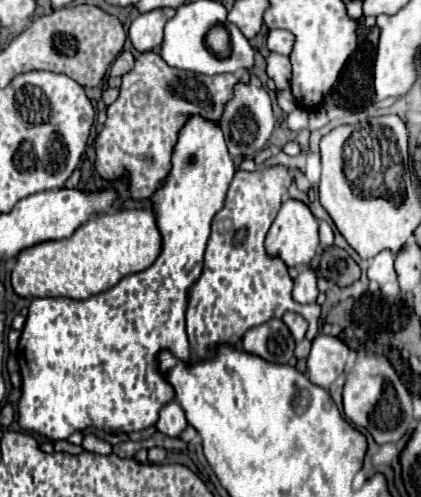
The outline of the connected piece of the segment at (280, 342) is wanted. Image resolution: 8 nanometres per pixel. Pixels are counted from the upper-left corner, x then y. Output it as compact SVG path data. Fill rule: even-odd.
M271 319L249 329L243 335L243 351L257 355L269 363L289 363L295 341L281 319Z

